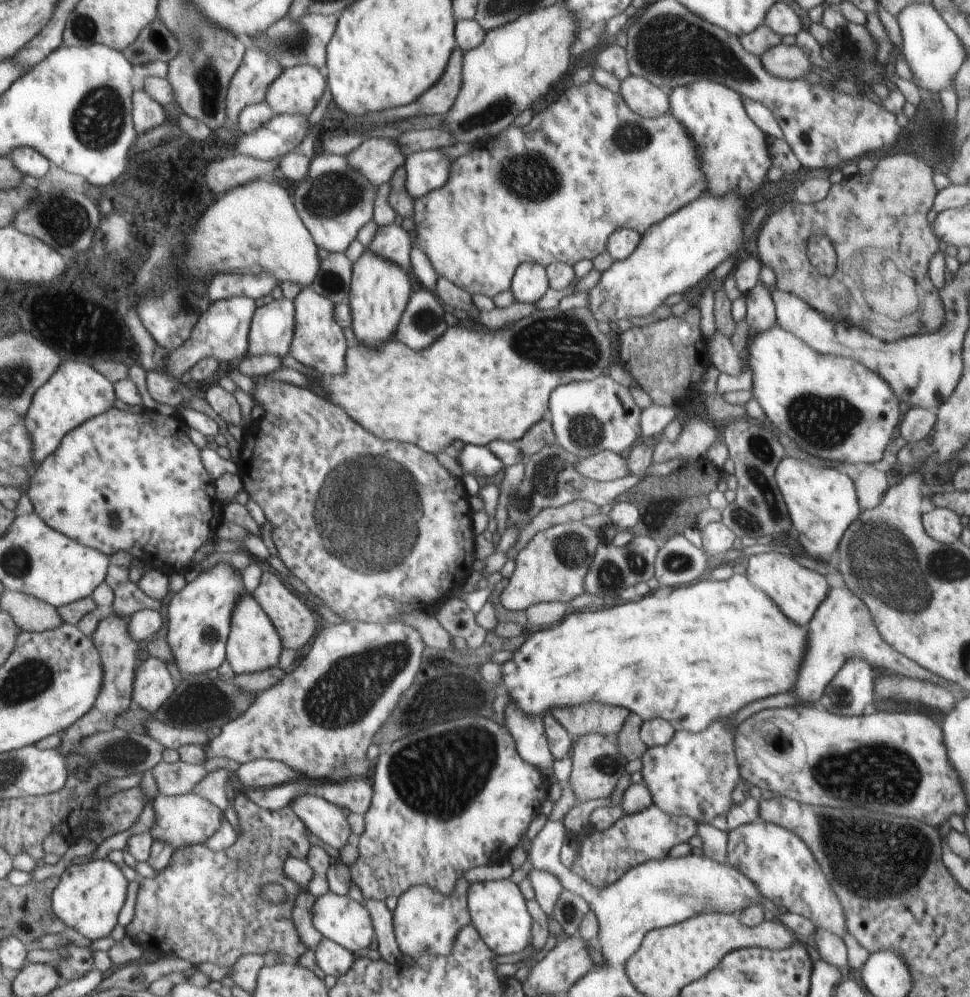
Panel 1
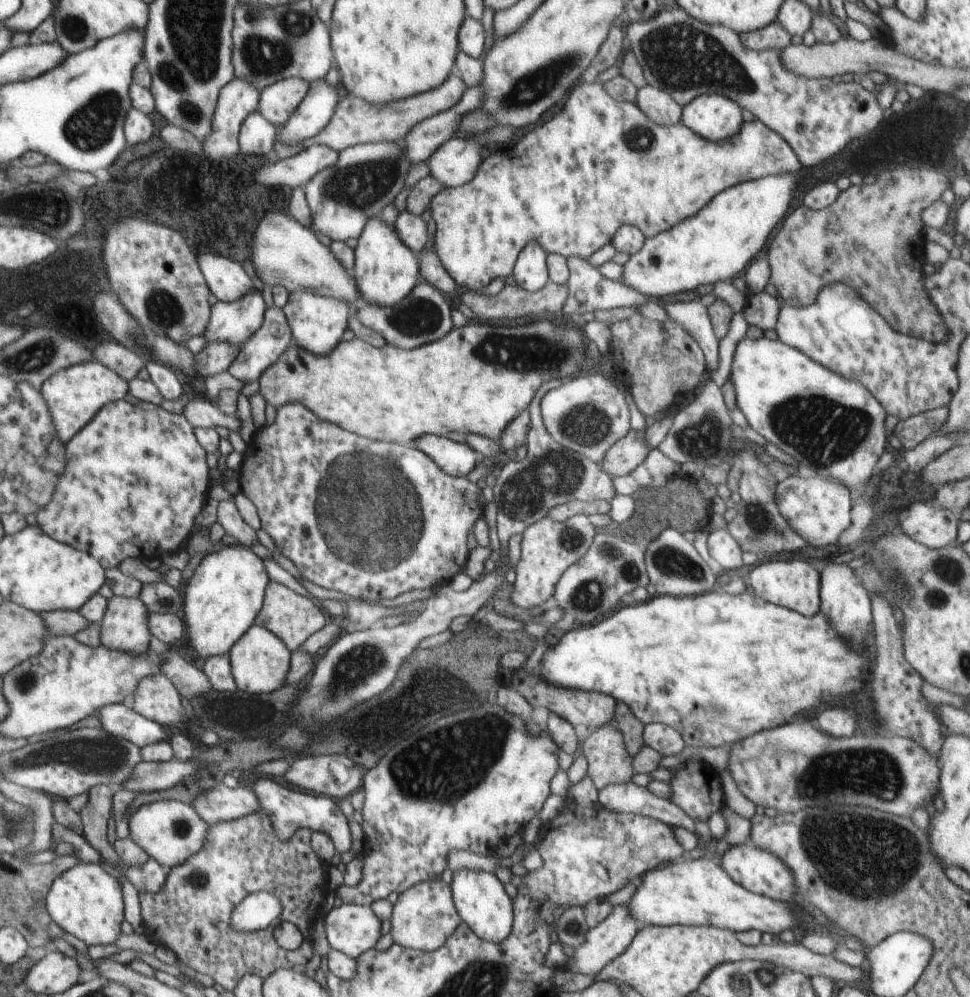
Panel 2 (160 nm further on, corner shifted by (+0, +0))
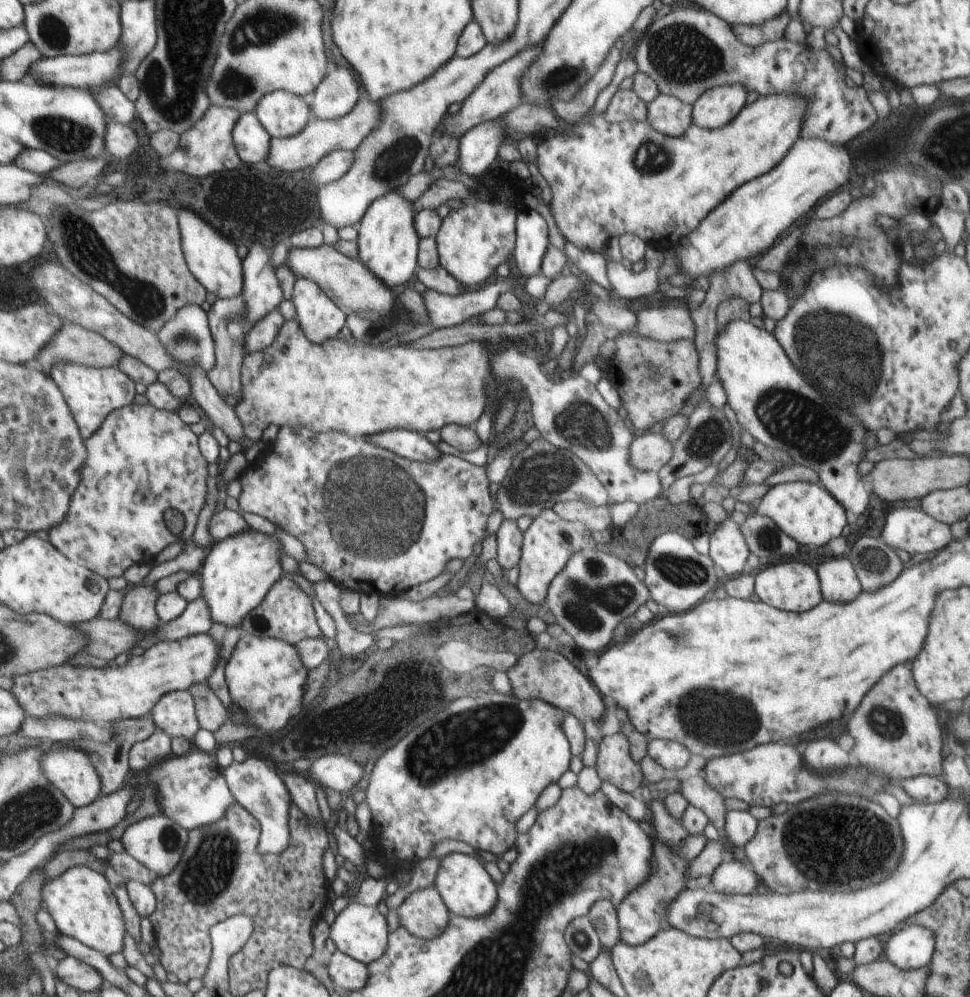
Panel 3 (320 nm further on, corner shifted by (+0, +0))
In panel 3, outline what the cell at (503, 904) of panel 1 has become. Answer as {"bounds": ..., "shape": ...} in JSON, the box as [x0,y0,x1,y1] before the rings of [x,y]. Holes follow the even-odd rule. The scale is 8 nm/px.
{"bounds":[432,852,497,918],"shape":[[[460,852],[450,853],[439,862],[432,886],[438,889],[450,913],[456,913],[460,917],[478,918],[493,909],[497,901],[497,888],[482,862]]]}

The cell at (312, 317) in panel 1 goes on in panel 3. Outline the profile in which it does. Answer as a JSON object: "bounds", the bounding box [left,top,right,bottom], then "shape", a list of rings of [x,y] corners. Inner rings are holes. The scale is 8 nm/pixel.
{"bounds":[291,278,347,343],"shape":[[[309,278],[297,279],[291,300],[296,308],[296,320],[312,342],[321,343],[336,337],[346,324],[347,315]]]}

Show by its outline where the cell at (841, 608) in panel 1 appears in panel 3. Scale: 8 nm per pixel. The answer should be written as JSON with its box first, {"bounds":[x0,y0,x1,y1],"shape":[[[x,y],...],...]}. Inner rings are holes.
{"bounds":[817,555,863,602],"shape":[[[847,555],[822,562],[818,566],[817,573],[824,601],[852,602],[863,589]]]}

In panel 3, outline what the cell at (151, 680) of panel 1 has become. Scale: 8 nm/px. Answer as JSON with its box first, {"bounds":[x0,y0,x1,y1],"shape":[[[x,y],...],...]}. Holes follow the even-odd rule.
{"bounds":[150,690,200,740],"shape":[[[188,690],[162,696],[152,707],[150,716],[155,725],[171,737],[192,740],[200,729],[193,694]]]}

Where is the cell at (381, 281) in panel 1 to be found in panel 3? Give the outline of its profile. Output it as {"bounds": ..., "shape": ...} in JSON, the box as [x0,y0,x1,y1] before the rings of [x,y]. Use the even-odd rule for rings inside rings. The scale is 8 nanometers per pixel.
{"bounds":[357,189,419,288],"shape":[[[397,189],[386,191],[381,197],[375,198],[366,212],[359,220],[357,227],[358,238],[357,245],[359,246],[360,262],[364,263],[369,272],[372,271],[382,282],[385,282],[389,287],[403,288],[415,280],[414,273],[418,268],[417,254],[419,251],[419,234],[415,227],[415,208],[413,202]]]}

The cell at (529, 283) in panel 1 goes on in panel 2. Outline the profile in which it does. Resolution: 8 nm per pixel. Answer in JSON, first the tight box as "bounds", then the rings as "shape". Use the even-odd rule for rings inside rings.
{"bounds":[513,241,549,291],"shape":[[[530,241],[516,259],[513,284],[527,291],[540,290],[549,281],[547,252],[536,241]]]}

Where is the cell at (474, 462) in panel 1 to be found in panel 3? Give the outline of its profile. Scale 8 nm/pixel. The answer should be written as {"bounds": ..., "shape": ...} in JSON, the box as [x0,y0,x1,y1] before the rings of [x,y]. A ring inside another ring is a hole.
{"bounds":[364,429,442,462],"shape":[[[406,429],[385,430],[364,438],[366,442],[394,453],[409,461],[426,462],[438,458],[442,453],[438,445],[434,446],[422,434]]]}

